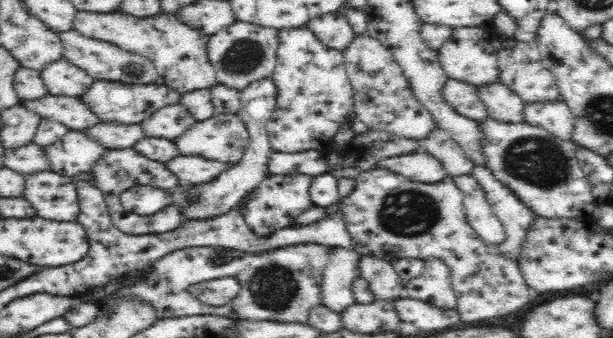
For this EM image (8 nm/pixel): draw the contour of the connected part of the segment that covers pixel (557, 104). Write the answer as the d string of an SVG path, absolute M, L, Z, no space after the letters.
M564 101L530 102L523 107L524 121L543 127L562 140L572 140L574 114Z

